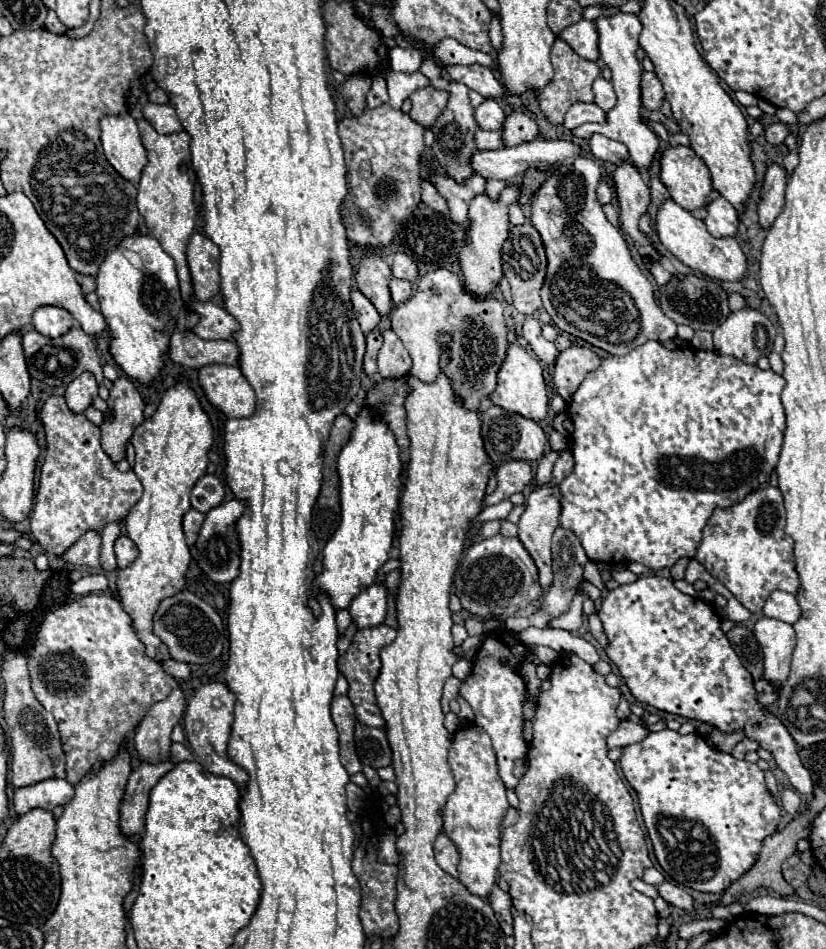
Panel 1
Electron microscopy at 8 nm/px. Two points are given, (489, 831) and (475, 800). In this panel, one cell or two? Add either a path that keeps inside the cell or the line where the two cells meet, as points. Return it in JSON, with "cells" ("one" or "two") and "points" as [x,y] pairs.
{"cells":"one","points":[[475,816]]}

